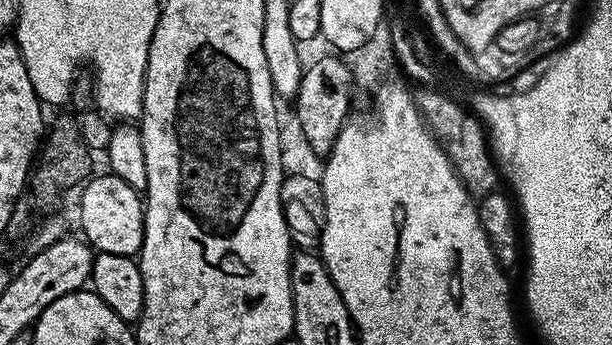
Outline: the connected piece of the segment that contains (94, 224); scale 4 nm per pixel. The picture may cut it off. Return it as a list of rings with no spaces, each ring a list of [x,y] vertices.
[[[103,172],[99,178],[91,177],[81,187],[80,193],[82,199],[78,202],[78,218],[86,231],[85,239],[93,249],[103,254],[137,255],[142,249],[146,227],[143,195],[109,172]]]

